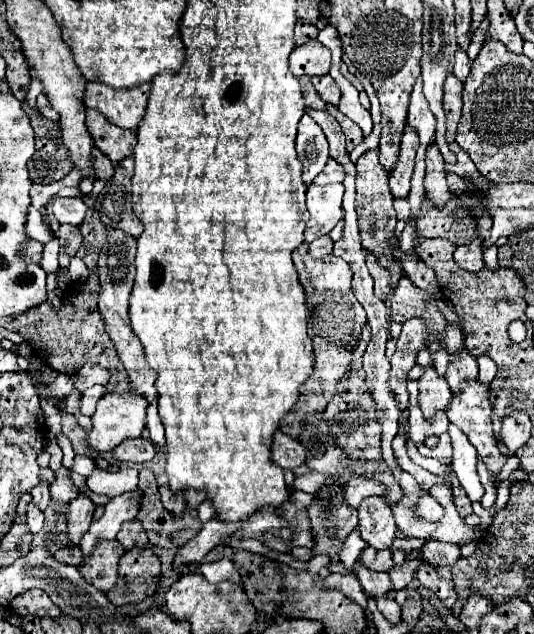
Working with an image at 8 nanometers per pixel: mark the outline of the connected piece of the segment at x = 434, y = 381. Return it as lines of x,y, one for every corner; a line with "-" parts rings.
428,366
424,376
420,378
420,396
418,396
424,418
432,418
438,412
446,412
450,400
452,392
446,380
440,378
432,366

